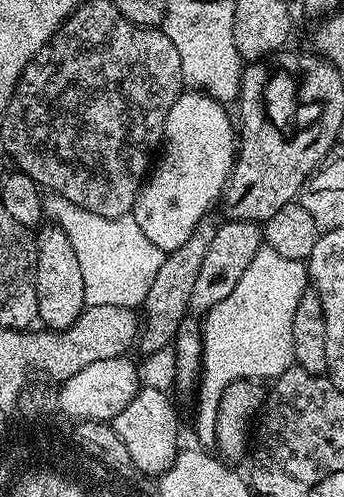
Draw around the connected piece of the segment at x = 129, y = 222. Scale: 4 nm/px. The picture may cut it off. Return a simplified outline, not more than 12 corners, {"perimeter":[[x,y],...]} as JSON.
{"perimeter":[[54,192],[87,306],[142,307],[165,251],[134,217],[97,216]]}

